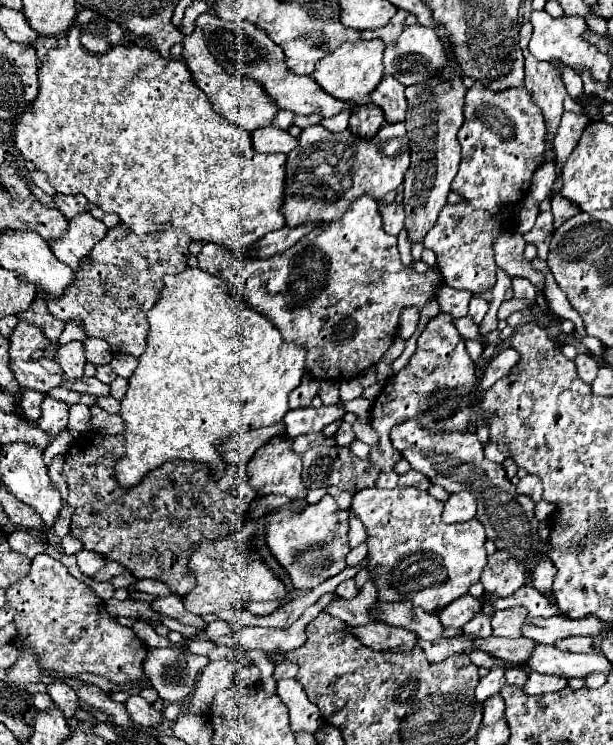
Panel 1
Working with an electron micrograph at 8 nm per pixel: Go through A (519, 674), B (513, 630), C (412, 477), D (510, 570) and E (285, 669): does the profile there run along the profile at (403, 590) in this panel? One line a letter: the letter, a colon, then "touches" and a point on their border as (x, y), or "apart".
A: apart
B: apart
C: touches (413, 486)
D: touches (482, 568)
E: apart

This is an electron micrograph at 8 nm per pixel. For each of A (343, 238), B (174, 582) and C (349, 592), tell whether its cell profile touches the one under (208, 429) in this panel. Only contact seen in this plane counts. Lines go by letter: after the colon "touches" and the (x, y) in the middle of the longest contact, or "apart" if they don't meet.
A: touches (268, 319)
B: touches (158, 466)
C: apart

